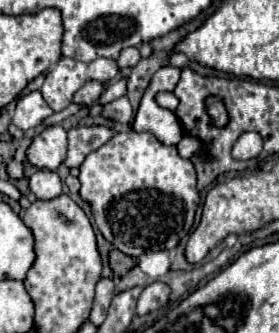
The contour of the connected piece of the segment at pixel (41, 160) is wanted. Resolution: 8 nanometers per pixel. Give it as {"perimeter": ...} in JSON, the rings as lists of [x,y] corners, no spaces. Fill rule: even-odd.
{"perimeter":[[[59,124],[45,128],[33,138],[25,154],[31,166],[39,170],[57,170],[57,166],[67,156],[67,132]]]}

